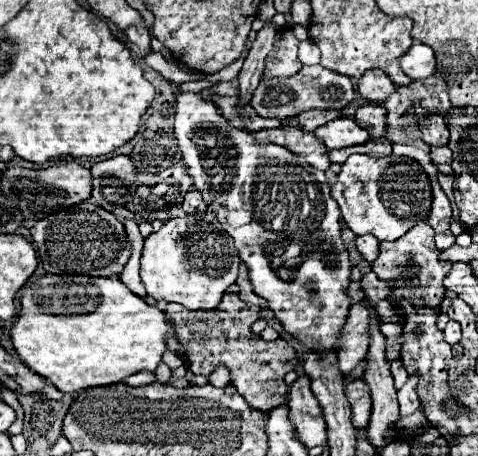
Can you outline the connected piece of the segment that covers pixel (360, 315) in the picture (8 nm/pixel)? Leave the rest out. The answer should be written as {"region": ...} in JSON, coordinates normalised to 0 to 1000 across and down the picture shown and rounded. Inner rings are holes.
{"region":[[[745,664],[745,669],[732,673],[728,704],[715,717],[715,730],[707,739],[711,761],[703,770],[715,822],[728,822],[728,814],[749,805],[749,796],[766,783],[770,700],[774,700],[774,682],[757,664]]]}

